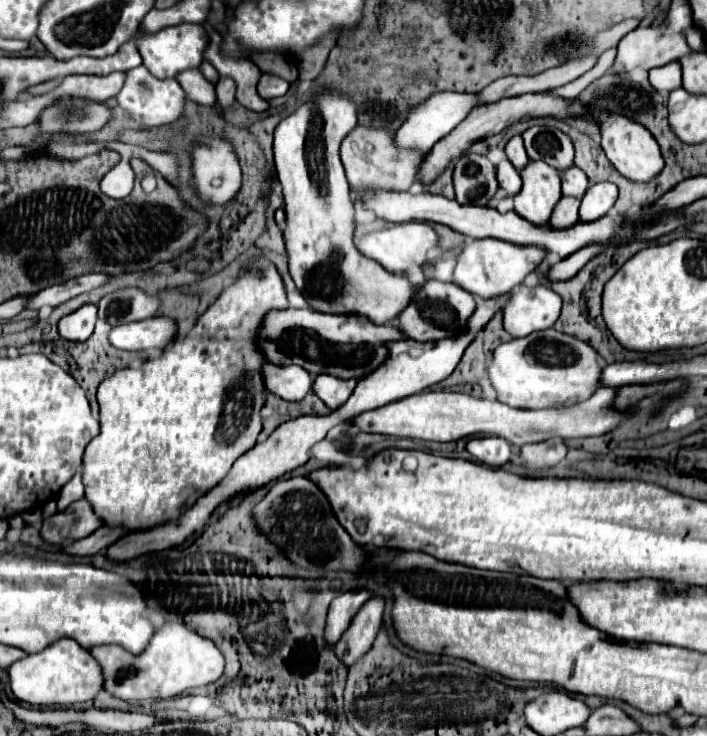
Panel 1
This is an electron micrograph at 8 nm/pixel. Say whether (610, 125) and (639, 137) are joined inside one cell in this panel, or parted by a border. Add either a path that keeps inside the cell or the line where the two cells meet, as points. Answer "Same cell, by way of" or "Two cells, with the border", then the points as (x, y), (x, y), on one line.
Same cell, by way of (635, 131)

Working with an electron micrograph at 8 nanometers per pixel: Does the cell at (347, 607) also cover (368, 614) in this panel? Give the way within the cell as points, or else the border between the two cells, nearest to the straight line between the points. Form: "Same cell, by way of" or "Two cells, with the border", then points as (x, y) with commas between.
Two cells, with the border (334, 645), (350, 626), (351, 620), (359, 611), (359, 608), (372, 597)

